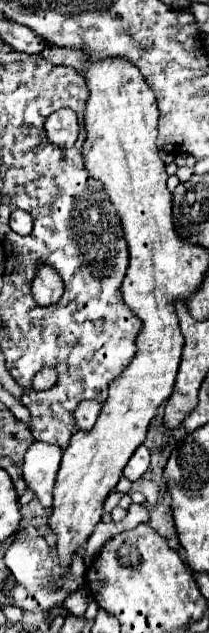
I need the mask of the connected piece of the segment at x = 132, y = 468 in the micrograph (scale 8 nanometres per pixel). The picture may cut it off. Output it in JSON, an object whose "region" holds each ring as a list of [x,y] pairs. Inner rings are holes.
{"region":[[[141,445],[133,453],[133,457],[129,459],[127,467],[123,469],[123,477],[127,477],[129,481],[137,481],[137,479],[143,477],[143,473],[147,471],[147,467],[149,467],[149,451],[147,451],[145,445]]]}

